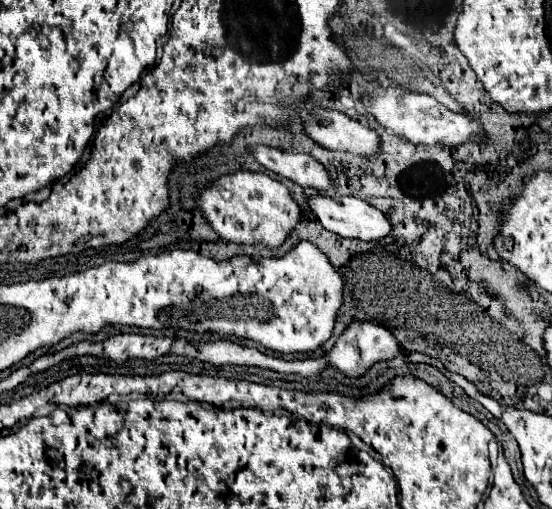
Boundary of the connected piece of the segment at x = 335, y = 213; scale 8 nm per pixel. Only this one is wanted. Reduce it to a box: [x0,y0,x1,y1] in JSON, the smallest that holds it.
[308,196,390,240]

